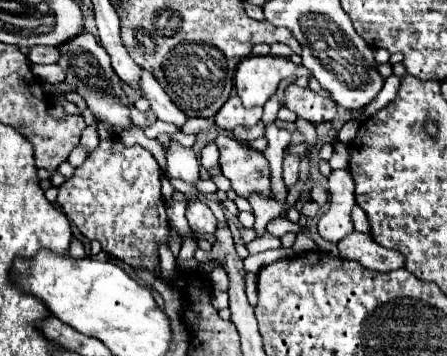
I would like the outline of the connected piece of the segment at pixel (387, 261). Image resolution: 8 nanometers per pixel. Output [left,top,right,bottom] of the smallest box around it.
[337,232,405,272]

